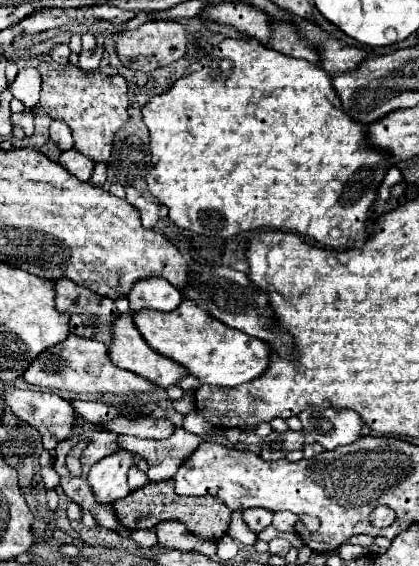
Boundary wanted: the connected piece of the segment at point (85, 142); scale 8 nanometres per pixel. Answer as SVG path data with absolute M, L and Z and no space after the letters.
M47 63L39 67L43 77L43 89L35 113L47 113L51 119L63 119L75 139L75 149L93 161L107 161L111 155L111 143L119 127L129 121L127 115L127 81L119 75L103 77L99 73L85 73L77 65L67 65L65 69L53 69Z

